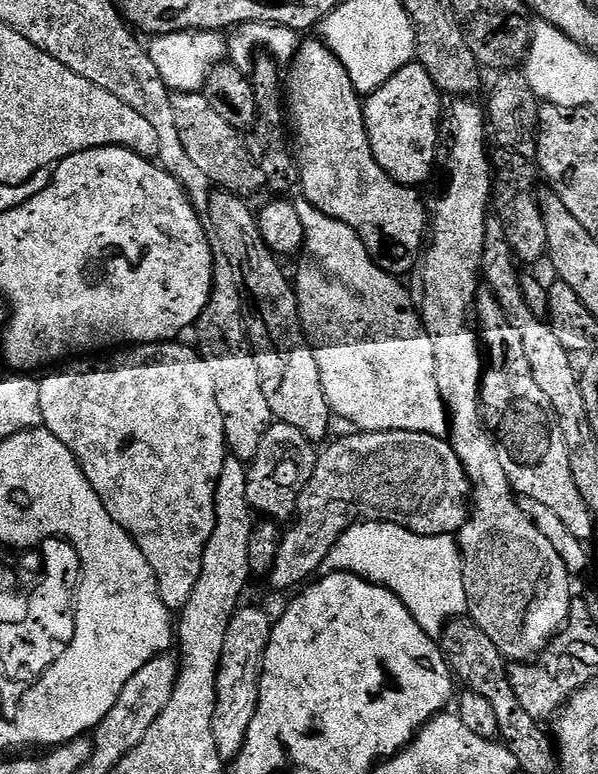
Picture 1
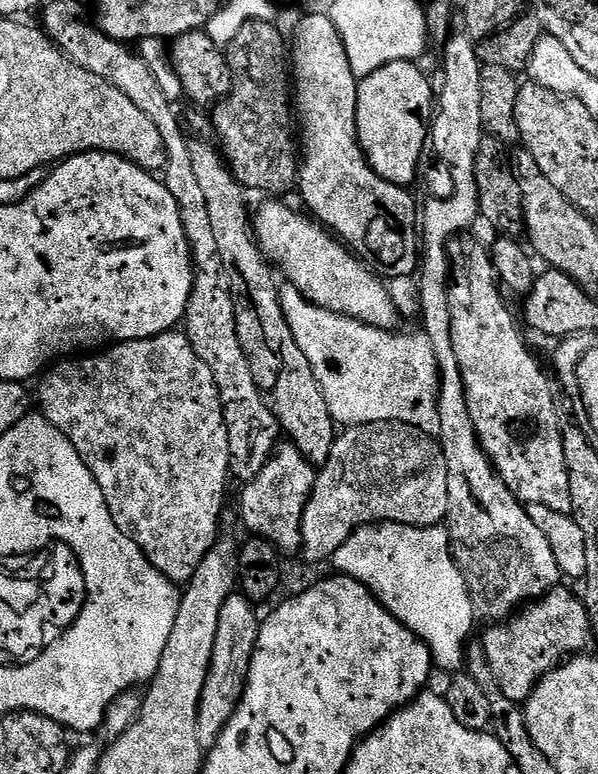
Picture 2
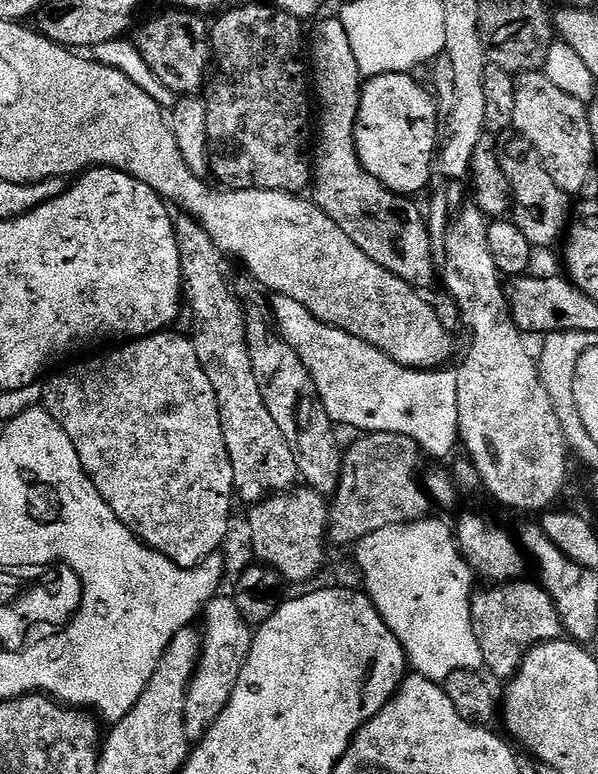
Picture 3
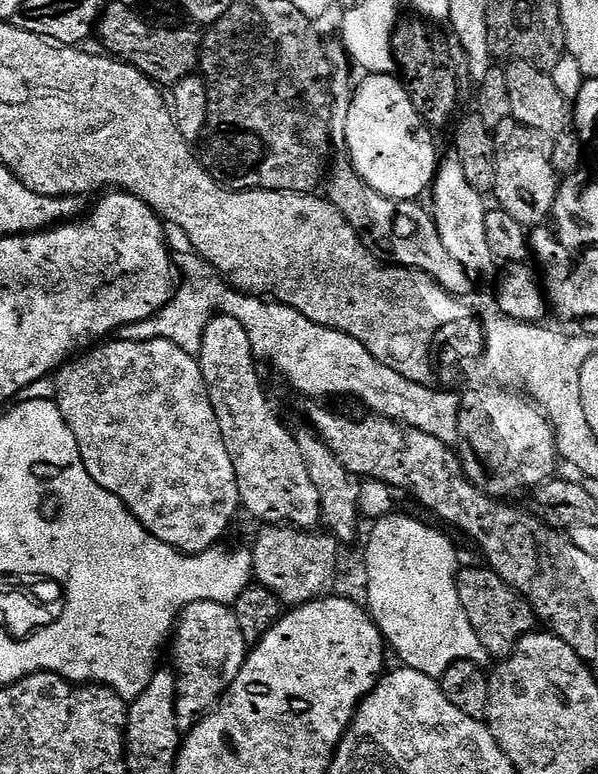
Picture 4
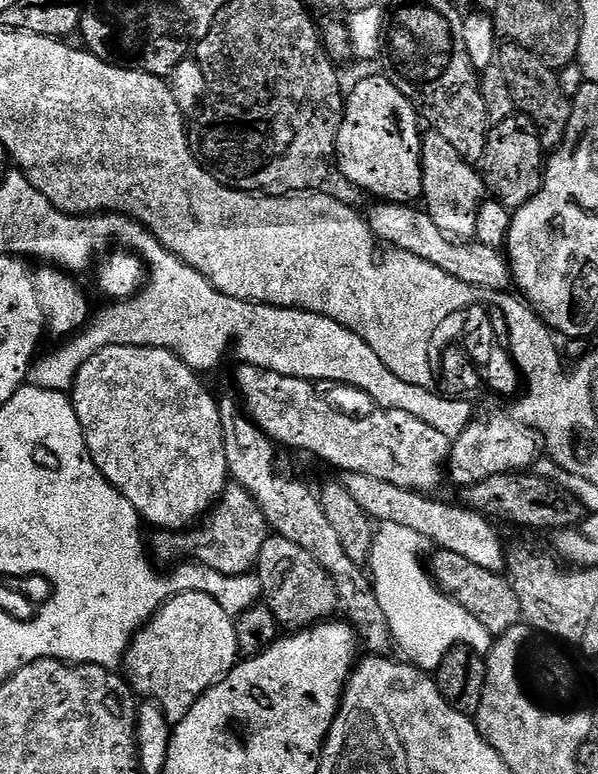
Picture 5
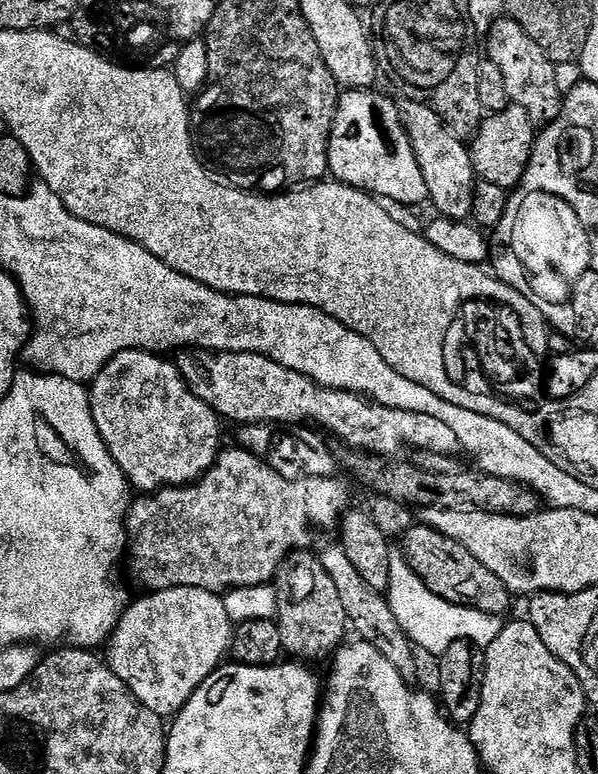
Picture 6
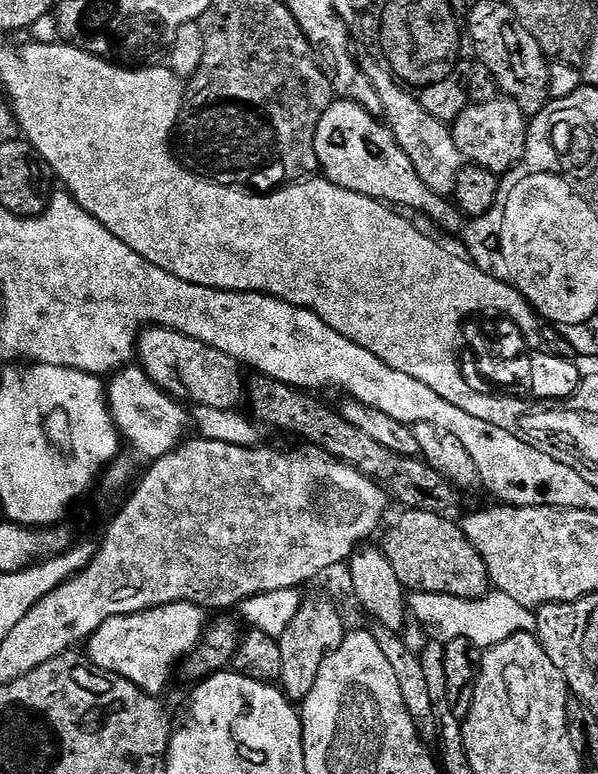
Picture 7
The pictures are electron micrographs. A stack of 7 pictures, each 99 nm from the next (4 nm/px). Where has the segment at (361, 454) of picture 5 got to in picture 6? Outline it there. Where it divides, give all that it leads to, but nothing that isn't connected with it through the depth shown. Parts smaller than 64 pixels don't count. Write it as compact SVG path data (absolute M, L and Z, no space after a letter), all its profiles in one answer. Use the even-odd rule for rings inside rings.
M182 348L175 353L174 363L177 370L182 374L182 378L186 382L188 389L192 391L195 396L202 398L202 402L209 404L217 414L225 421L233 420L236 426L243 426L246 424L282 424L285 426L304 426L312 425L317 429L323 430L329 437L337 436L341 441L341 445L347 446L353 450L366 452L374 456L383 456L385 458L396 458L400 452L400 448L410 448L409 450L424 449L426 451L443 452L447 454L456 454L461 451L460 439L458 434L454 434L454 430L450 430L450 426L446 426L446 422L442 422L439 418L430 418L430 414L414 414L410 410L394 410L387 408L375 402L369 402L365 397L354 392L339 392L336 388L323 388L321 384L316 384L310 378L306 378L306 374L298 374L298 370L290 370L286 366L282 366L278 362L274 362L270 358L266 358L262 354L250 354L249 352L208 352L205 348Z

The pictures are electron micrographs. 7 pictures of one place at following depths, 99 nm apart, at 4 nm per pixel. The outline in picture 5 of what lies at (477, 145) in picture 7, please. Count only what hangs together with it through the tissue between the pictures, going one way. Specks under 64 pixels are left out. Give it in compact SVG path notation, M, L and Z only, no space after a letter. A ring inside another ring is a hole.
M523 114L508 116L501 124L491 125L482 161L484 187L509 210L522 207L544 187L546 151L540 145L537 125Z

